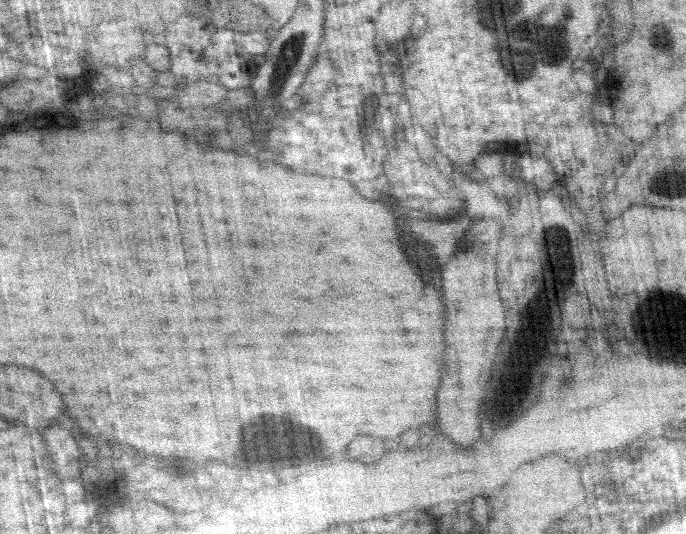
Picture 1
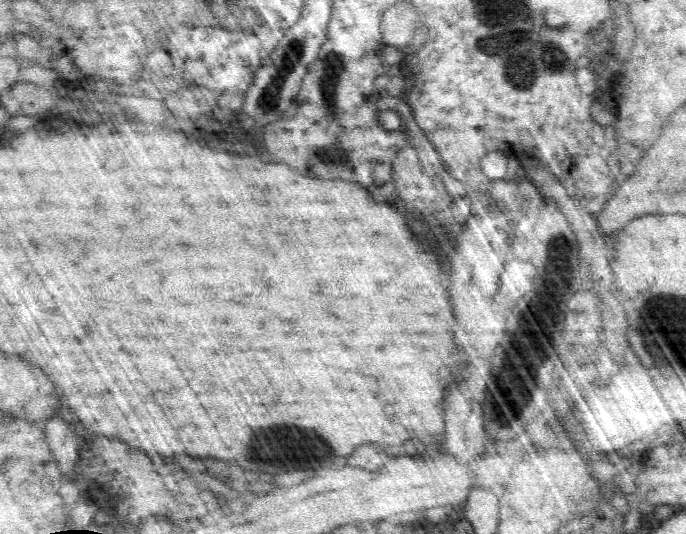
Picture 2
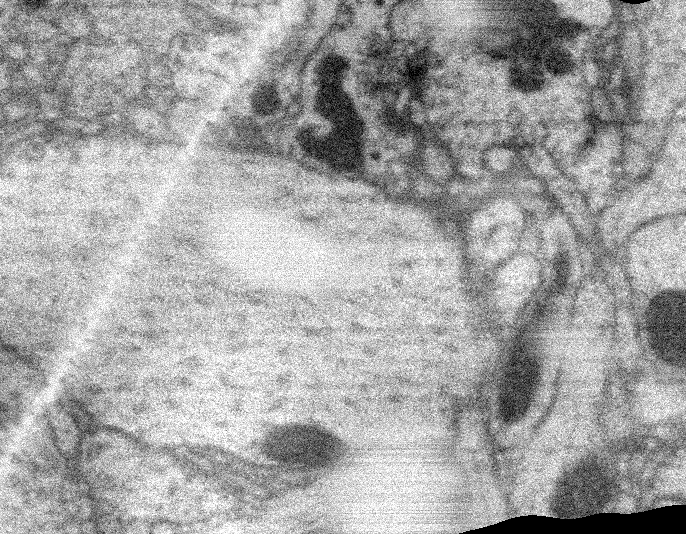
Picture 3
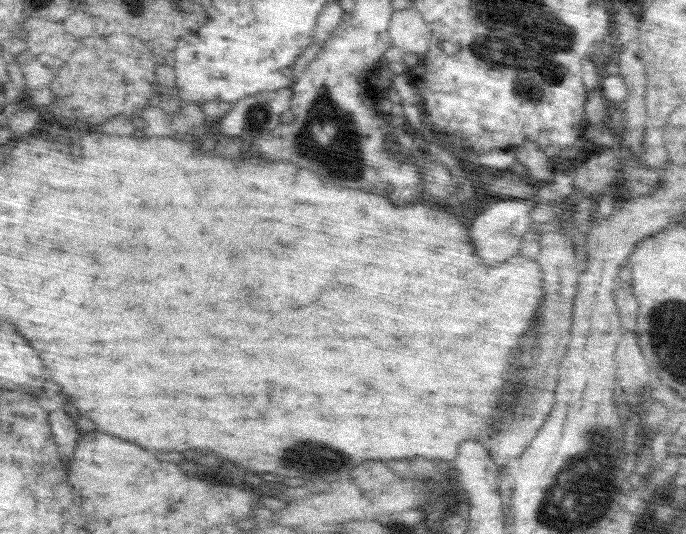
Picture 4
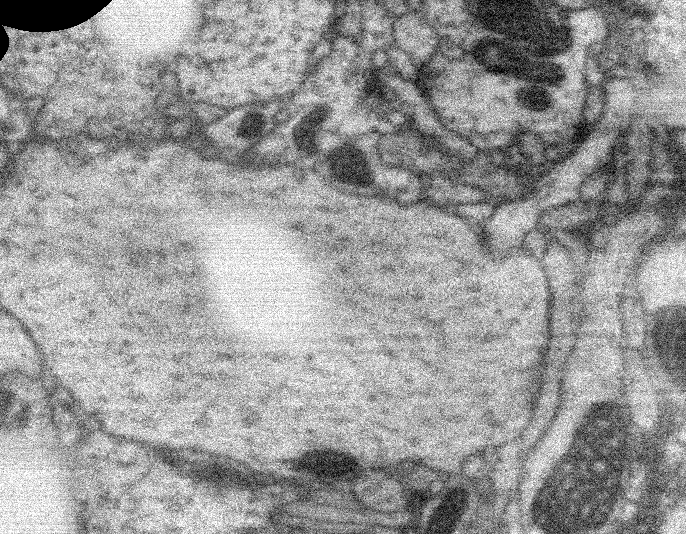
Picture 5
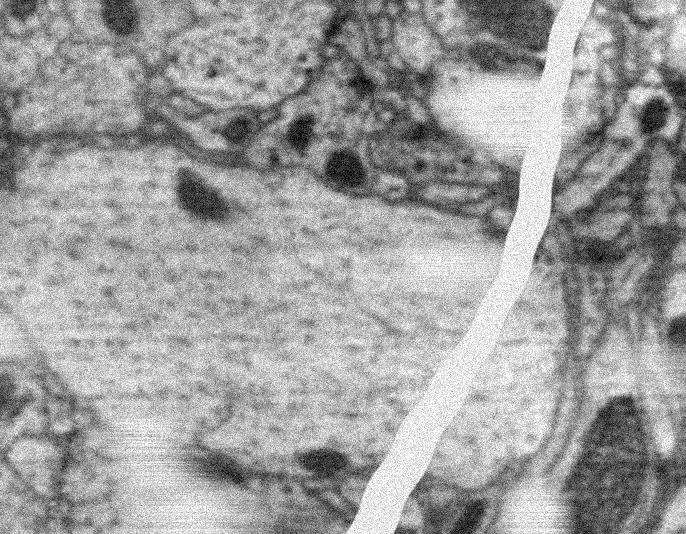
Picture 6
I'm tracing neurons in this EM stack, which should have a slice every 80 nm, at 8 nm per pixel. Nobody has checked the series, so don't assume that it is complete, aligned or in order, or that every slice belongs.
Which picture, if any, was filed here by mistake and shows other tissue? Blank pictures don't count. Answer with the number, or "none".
none

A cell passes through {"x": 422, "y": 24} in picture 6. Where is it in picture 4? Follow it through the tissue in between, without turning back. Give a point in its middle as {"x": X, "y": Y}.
{"x": 409, "y": 31}

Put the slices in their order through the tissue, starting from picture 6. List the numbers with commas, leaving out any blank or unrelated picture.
6, 5, 4, 3, 2, 1

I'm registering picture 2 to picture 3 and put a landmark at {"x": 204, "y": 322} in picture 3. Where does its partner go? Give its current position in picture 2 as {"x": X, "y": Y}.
{"x": 200, "y": 328}

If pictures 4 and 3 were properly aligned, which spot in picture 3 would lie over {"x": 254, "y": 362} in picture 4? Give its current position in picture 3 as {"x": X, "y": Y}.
{"x": 258, "y": 356}

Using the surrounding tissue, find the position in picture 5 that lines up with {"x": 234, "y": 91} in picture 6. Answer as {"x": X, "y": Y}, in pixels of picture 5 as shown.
{"x": 242, "y": 94}

